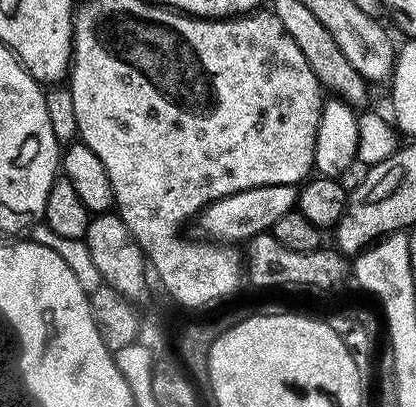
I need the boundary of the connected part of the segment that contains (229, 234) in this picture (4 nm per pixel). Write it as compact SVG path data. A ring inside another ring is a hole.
M258 184L256 188L234 192L222 196L208 204L197 217L199 228L211 242L234 243L233 240L246 242L252 236L262 232L271 232L275 223L285 214L296 211L299 202L299 190L293 184Z

